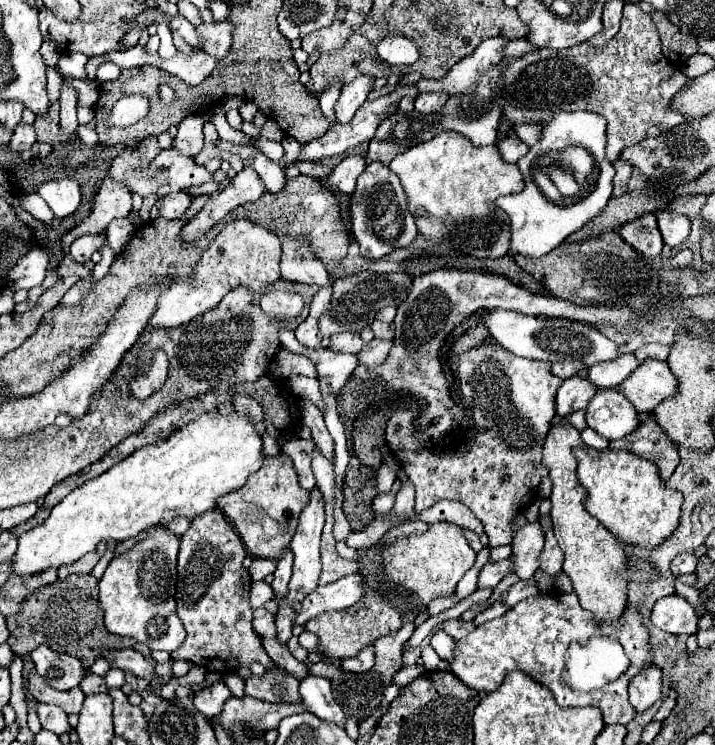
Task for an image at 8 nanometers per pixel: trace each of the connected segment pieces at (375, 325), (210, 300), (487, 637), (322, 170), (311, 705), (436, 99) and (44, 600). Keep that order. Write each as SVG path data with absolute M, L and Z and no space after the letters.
M382 320L372 322L372 330L376 338L394 338L394 324L386 324Z
M236 220L228 222L222 232L214 238L214 242L204 250L202 258L194 266L194 274L186 280L178 280L170 286L170 290L158 300L158 308L154 316L150 318L146 330L142 332L140 340L152 330L152 328L176 328L186 322L190 322L194 316L216 308L222 296L230 292L236 286L246 286L254 292L260 292L262 288L274 284L280 278L280 244L278 238L266 230L264 226L252 222L252 220Z
M534 594L504 616L474 628L466 638L458 640L450 670L468 688L484 692L498 690L506 674L522 670L548 686L560 706L596 706L602 710L606 724L628 724L636 716L628 702L628 682L652 662L642 616L626 608L618 622L622 626L614 622L614 626L598 628L590 612L578 604L576 594Z
M295 162L300 174L306 174L310 178L324 178L328 176L336 164L324 164L324 162Z
M308 676L300 680L300 696L308 710L322 720L344 720L340 704L332 696L330 680L320 676Z
M430 92L430 94L420 94L416 98L416 110L422 112L422 114L430 114L430 112L438 112L444 102L448 100L448 94L446 92Z
M72 574L26 596L26 600L20 604L20 612L6 618L10 630L8 644L18 656L30 654L34 648L46 644L56 652L66 652L78 658L88 670L94 660L104 654L104 650L120 650L134 644L132 638L122 638L106 632L102 616L104 612L98 602L98 578L94 578L92 574Z

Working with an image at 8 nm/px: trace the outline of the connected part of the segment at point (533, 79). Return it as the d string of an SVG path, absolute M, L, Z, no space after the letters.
M624 4L620 32L608 44L596 48L588 42L582 42L564 50L540 48L536 52L530 52L530 56L526 56L524 60L514 60L514 64L506 68L506 76L502 76L498 88L504 94L504 114L512 124L544 124L558 110L590 110L604 116L608 120L606 156L610 162L614 162L620 158L620 152L624 148L634 146L644 138L658 136L660 132L670 130L678 124L690 122L690 118L672 108L674 96L690 86L690 82L692 80L682 70L672 68L664 58L660 36L654 28L650 14L642 12L636 4Z

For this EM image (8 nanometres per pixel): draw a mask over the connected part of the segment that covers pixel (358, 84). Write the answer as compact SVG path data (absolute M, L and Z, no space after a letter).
M358 74L352 82L344 84L342 94L336 102L336 120L350 122L356 110L366 102L368 94L374 90L374 78L368 74Z

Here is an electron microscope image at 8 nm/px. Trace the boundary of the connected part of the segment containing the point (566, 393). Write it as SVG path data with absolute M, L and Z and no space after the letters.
M566 378L556 396L556 416L568 416L576 410L584 410L594 394L596 390L590 388L586 378Z

